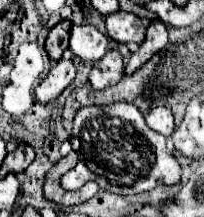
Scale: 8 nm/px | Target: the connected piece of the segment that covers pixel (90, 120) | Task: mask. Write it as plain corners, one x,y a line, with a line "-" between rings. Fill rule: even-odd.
121,101
79,109
73,119
69,141
79,153
79,163
61,177
61,187
65,191
77,191
87,181
95,181
101,189
131,195
137,191
151,191
157,183
175,185
181,181
181,165
167,147
167,139
147,127
143,115
131,103

